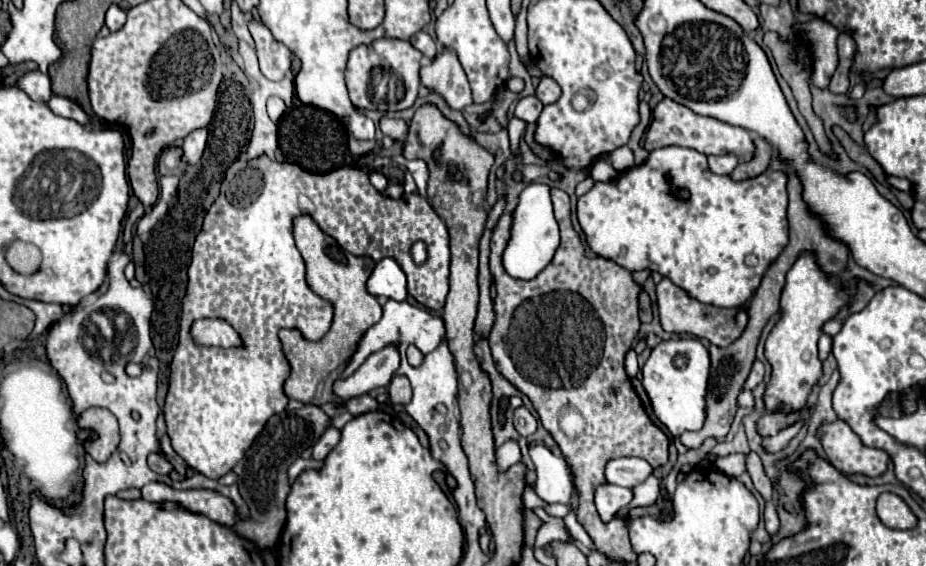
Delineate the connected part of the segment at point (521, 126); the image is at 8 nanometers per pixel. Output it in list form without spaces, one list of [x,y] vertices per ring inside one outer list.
[[[511,118],[507,124],[507,130],[509,130],[509,138],[511,138],[511,150],[517,154],[519,152],[519,138],[525,130],[525,122],[519,118]]]

